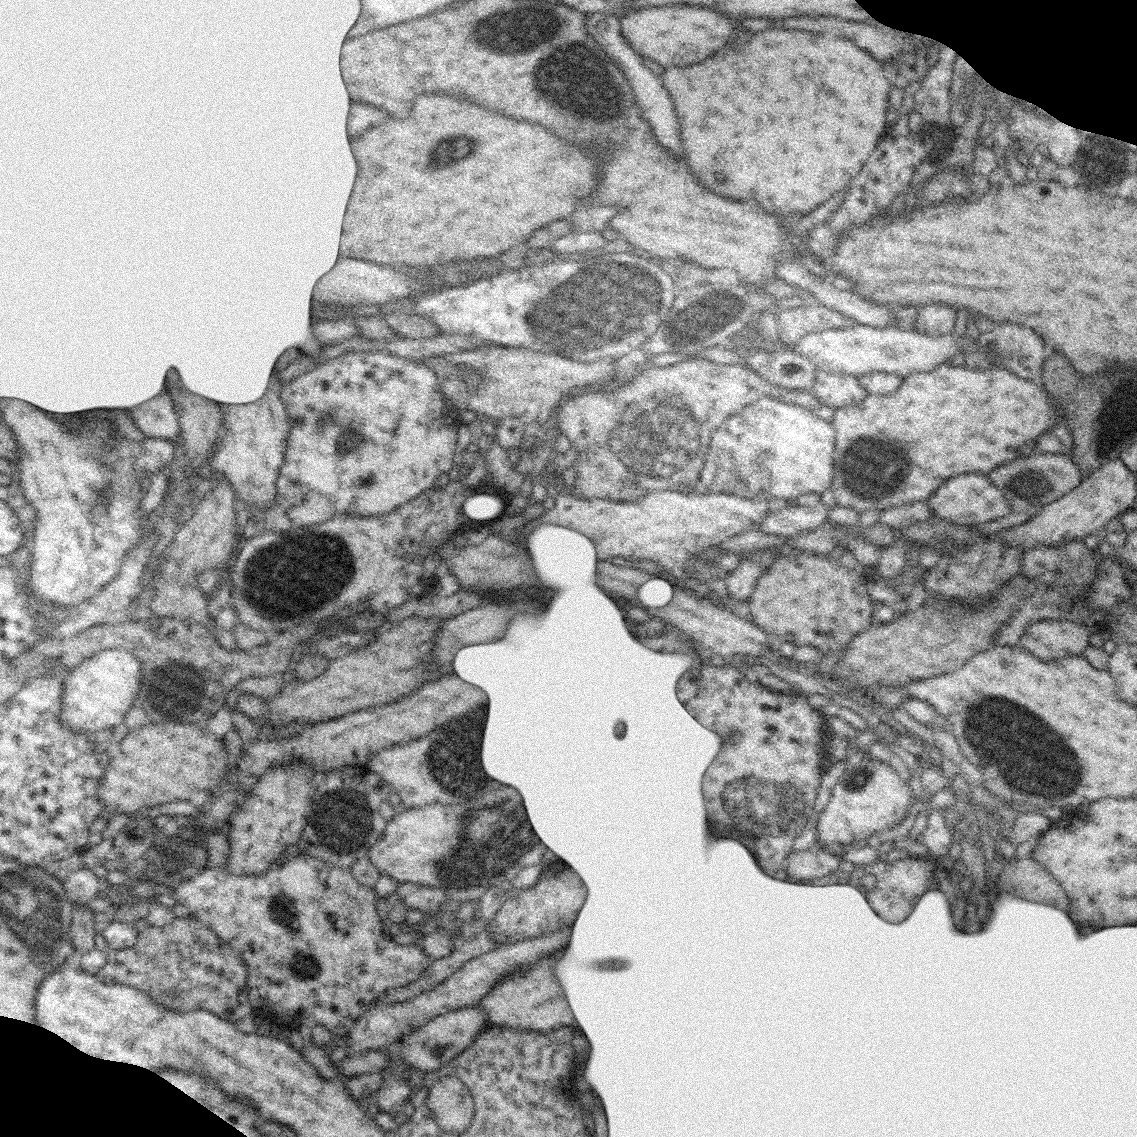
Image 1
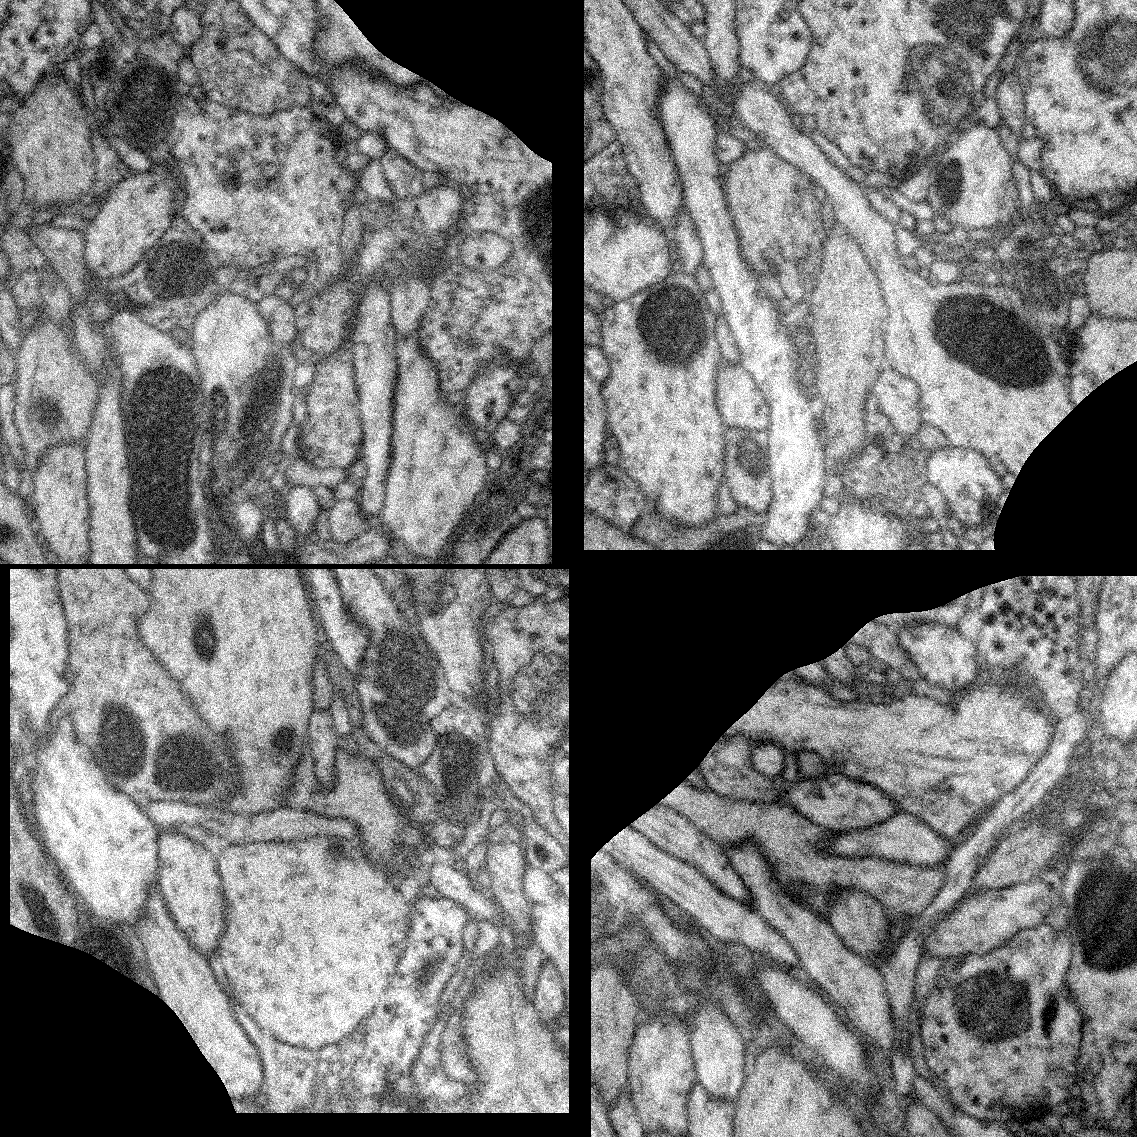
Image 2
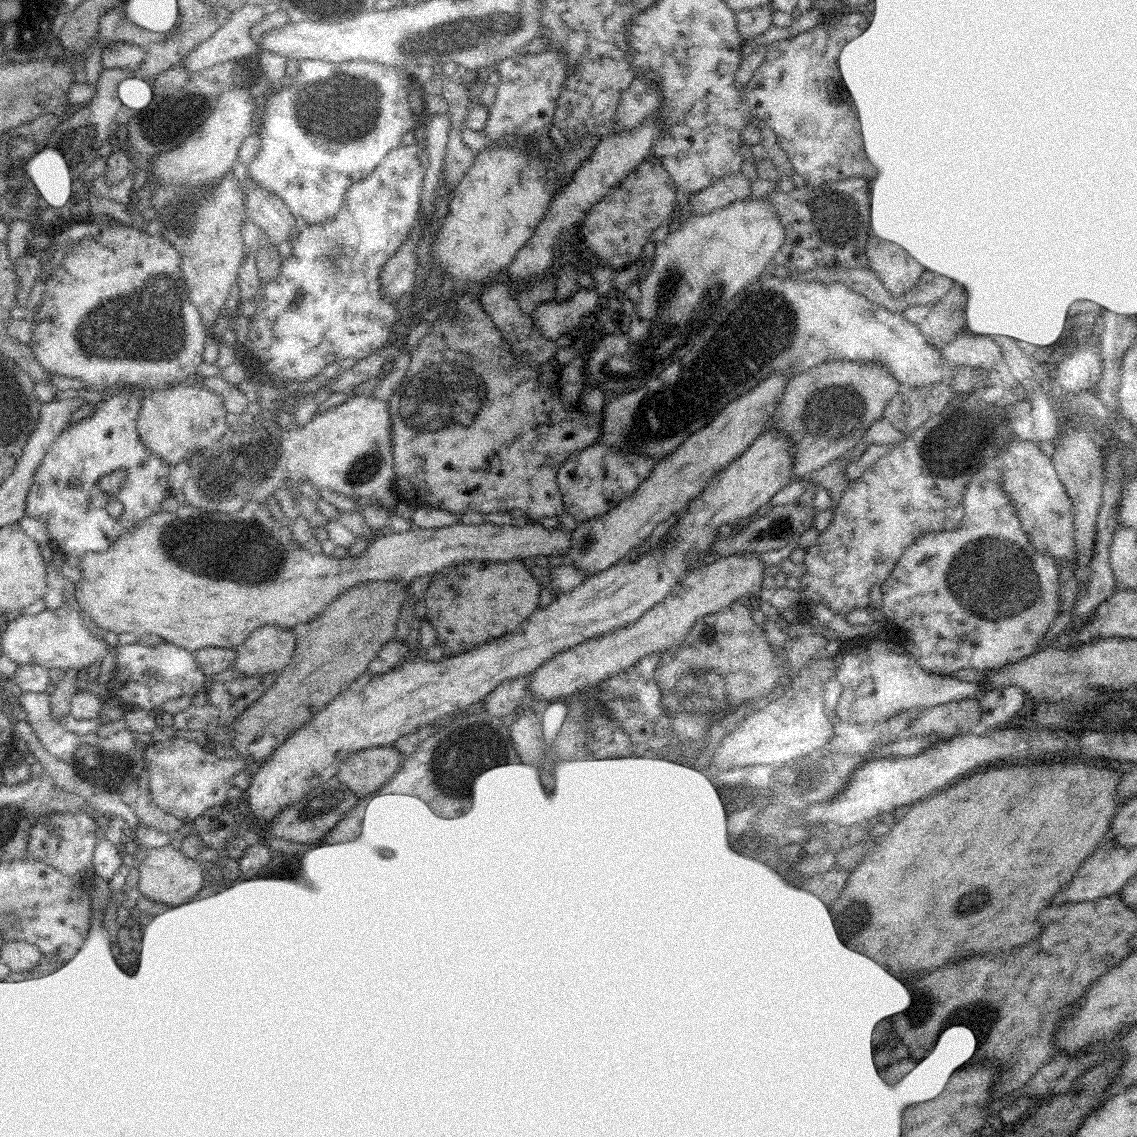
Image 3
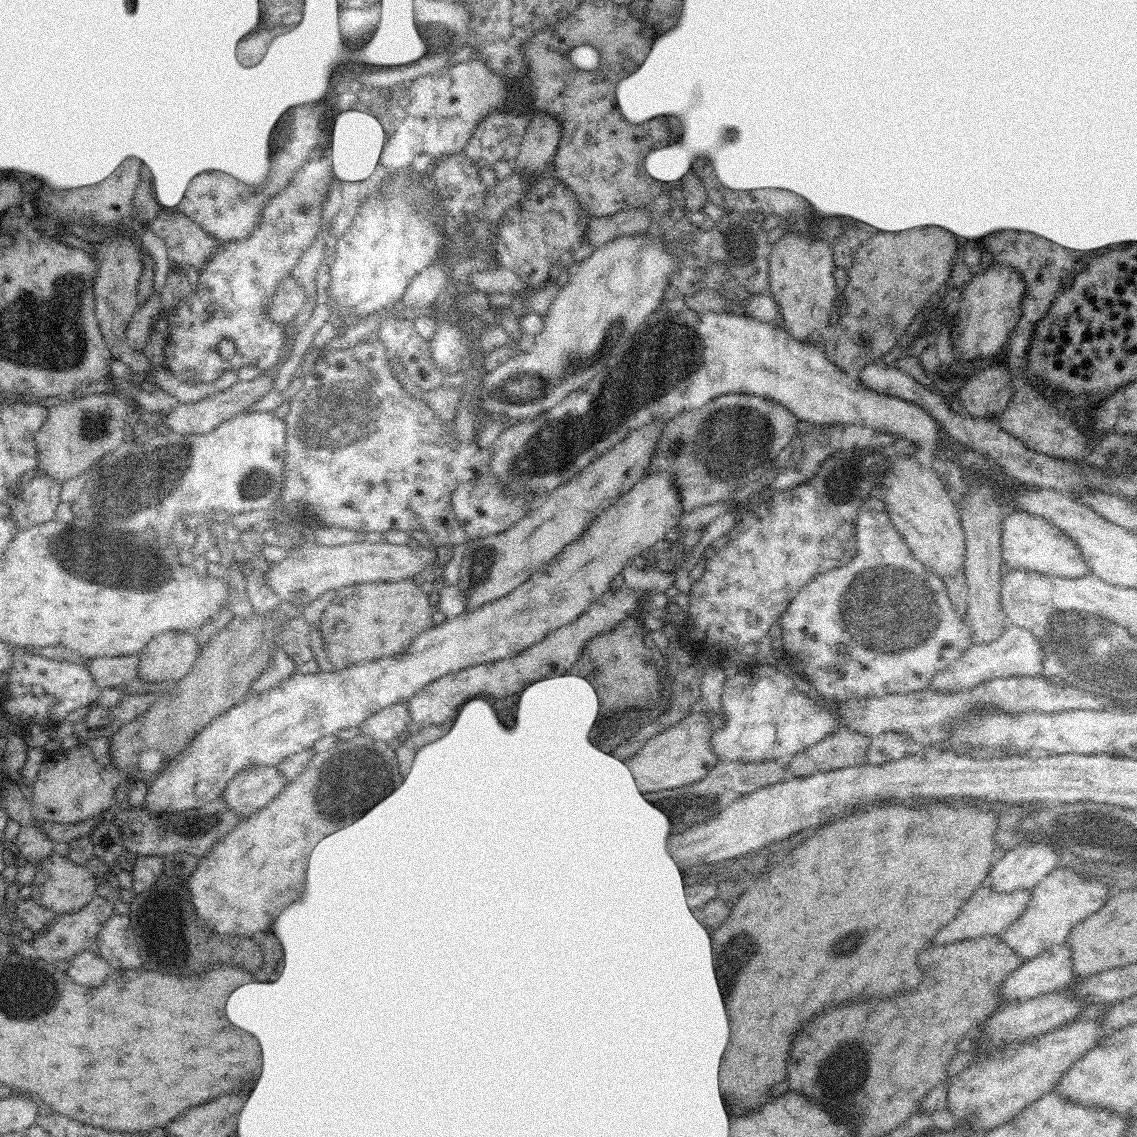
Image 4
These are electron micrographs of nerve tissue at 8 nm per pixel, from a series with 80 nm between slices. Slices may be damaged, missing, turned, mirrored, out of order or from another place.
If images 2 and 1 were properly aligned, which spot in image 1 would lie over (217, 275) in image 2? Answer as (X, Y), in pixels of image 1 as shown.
(367, 857)

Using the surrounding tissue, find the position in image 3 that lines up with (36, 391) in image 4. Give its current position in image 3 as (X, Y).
(132, 383)

